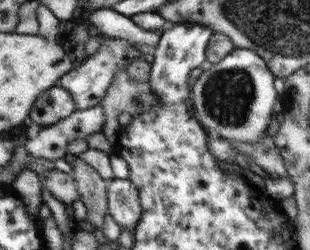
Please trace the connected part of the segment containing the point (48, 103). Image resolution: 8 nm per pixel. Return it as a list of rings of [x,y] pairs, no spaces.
[[[55,86],[44,92],[35,102],[30,120],[44,127],[56,124],[78,112],[78,105],[69,90]]]

